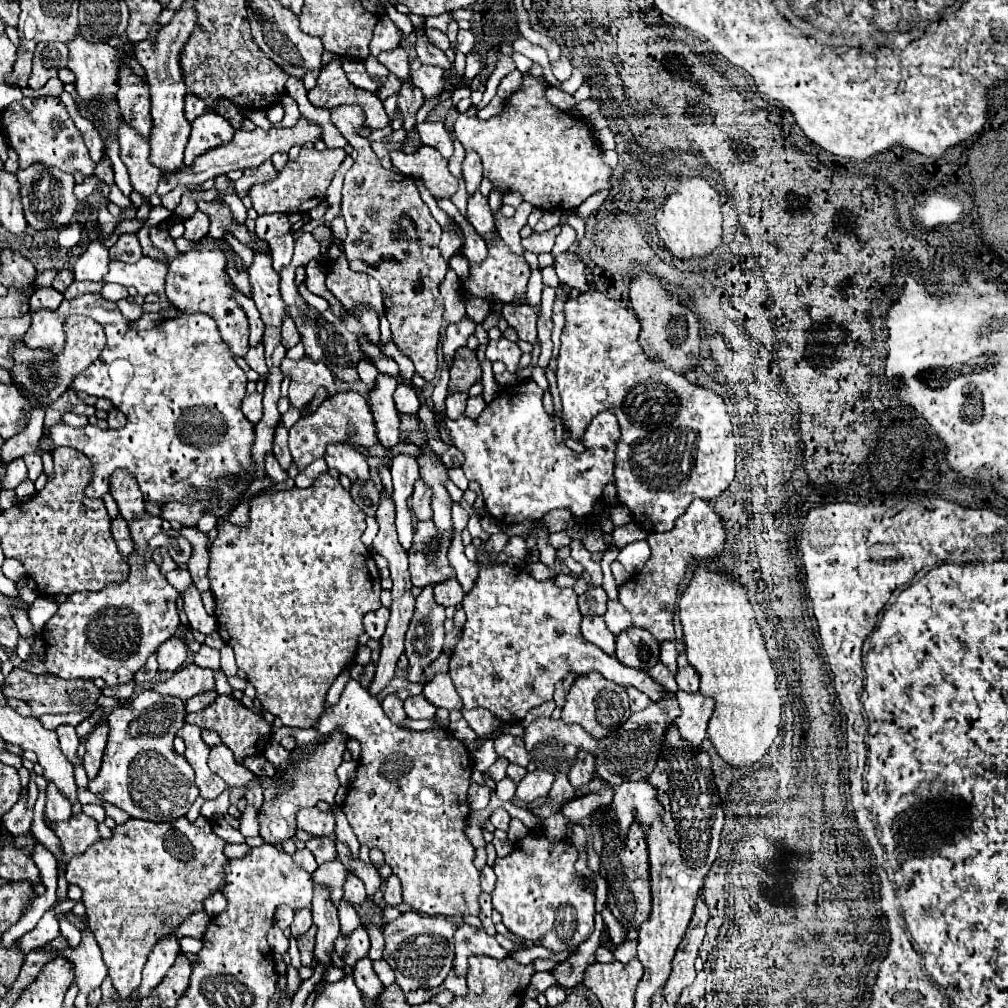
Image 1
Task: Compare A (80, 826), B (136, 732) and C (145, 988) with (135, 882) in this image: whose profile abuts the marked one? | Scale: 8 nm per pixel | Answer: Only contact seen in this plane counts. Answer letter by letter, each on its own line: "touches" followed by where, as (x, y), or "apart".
A: touches (84, 850)
B: touches (156, 821)
C: touches (146, 960)

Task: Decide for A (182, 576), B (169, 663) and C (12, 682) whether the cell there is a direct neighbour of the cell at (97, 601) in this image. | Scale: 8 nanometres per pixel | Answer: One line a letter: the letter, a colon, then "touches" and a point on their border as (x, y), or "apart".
A: touches (172, 585)
B: touches (163, 642)
C: touches (70, 678)

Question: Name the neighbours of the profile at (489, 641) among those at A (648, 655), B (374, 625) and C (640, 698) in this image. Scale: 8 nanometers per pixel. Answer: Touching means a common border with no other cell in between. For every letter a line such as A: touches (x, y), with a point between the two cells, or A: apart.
A: touches (629, 666)
B: apart
C: touches (641, 691)

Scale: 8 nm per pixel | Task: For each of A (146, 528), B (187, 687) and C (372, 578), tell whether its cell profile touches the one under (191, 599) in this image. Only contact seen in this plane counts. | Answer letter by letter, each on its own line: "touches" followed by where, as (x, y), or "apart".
A: apart
B: apart
C: touches (216, 622)

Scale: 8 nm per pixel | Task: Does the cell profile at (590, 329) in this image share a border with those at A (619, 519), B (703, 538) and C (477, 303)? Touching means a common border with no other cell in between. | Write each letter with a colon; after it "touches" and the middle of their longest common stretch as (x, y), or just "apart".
A: touches (628, 509)
B: touches (681, 514)
C: apart

